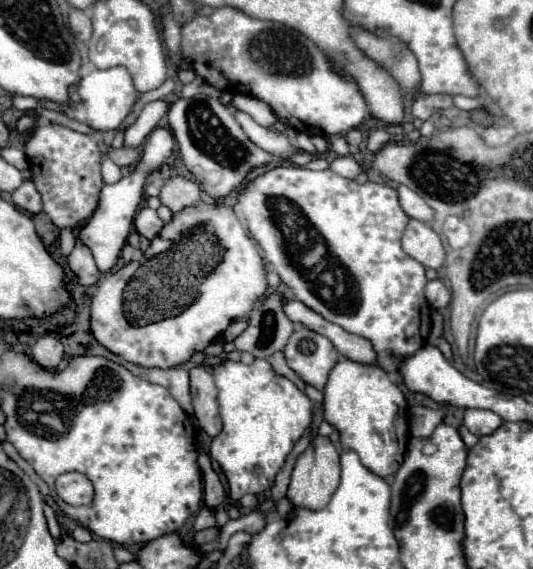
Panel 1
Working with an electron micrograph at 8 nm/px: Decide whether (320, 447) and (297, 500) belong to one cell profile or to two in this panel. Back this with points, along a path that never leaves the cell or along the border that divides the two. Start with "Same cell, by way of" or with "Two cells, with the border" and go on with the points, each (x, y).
Same cell, by way of (312, 488), (300, 493)

